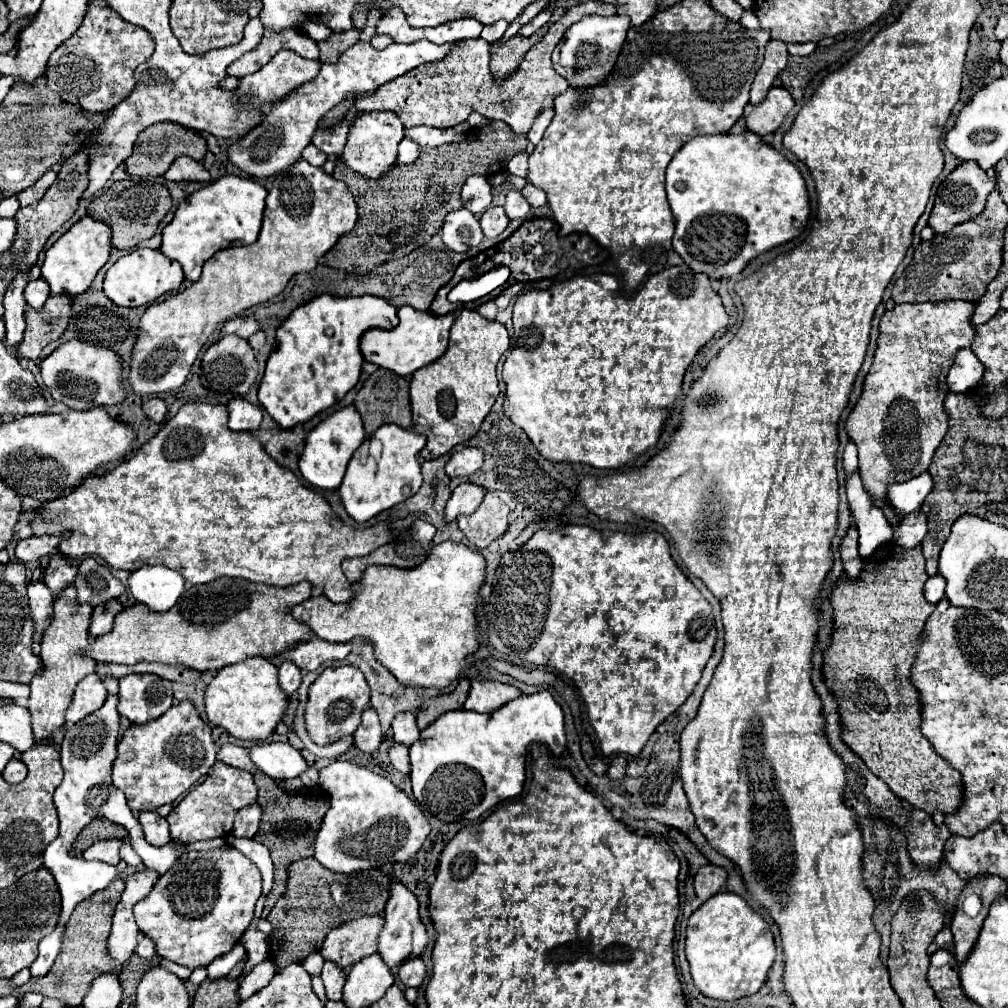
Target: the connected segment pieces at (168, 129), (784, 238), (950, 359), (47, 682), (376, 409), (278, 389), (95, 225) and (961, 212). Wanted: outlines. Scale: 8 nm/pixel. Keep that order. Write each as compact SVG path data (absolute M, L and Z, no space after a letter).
M160 122L154 126L148 126L144 132L140 132L132 156L126 160L126 170L132 176L142 176L142 178L152 178L152 176L162 176L170 164L178 156L190 156L194 160L202 160L206 154L206 140L190 128L184 128L176 122Z
M744 132L740 136L732 136L732 134L716 134L716 136L698 136L698 138L692 138L690 142L686 142L678 152L676 156L672 158L668 170L666 170L666 192L668 192L668 200L670 200L670 208L672 208L672 214L674 214L674 222L676 222L676 234L674 234L674 240L672 240L672 246L674 250L680 254L680 258L694 270L694 272L704 272L708 274L712 280L718 280L718 278L730 278L730 276L736 276L740 274L746 264L776 248L776 246L782 246L794 238L800 236L802 228L798 226L806 226L808 222L808 216L810 216L810 196L808 196L808 190L806 190L806 182L802 178L802 174L798 172L798 168L788 160L784 158L778 150L774 150L772 146L764 144L760 136L752 134L752 132Z
M950 300L950 302L924 302L924 304L896 304L892 310L886 310L882 320L880 320L880 336L878 336L878 346L876 346L876 354L874 354L874 362L870 366L870 372L864 378L864 386L862 386L862 394L854 406L854 410L850 412L848 420L846 420L846 434L852 438L852 442L858 446L858 458L860 458L860 478L864 482L864 488L870 492L870 496L874 498L884 498L886 500L886 490L888 484L892 482L906 482L910 478L916 478L918 474L926 472L926 468L932 462L932 454L934 450L940 446L944 434L946 434L946 426L948 426L948 418L944 416L944 398L948 394L948 384L946 384L946 374L950 370L950 366L954 364L954 356L960 348L968 348L972 344L972 336L974 336L974 324L972 324L972 314L974 314L974 304L972 302L964 302L964 300Z
M68 586L54 600L54 612L52 612L50 626L44 630L42 640L40 640L40 646L42 646L40 658L42 658L44 668L30 682L32 694L28 698L28 710L32 716L32 728L34 728L34 740L36 742L52 740L56 730L66 724L64 714L72 702L76 684L84 676L88 676L96 670L96 662L88 656L80 656L80 652L78 652L90 644L90 634L88 634L90 616L92 616L92 606L80 604L76 600L76 588L74 586Z
M378 368L374 374L368 376L368 380L364 382L364 386L360 388L358 396L356 396L356 410L360 412L362 420L364 420L364 428L368 432L368 436L372 436L382 424L398 424L402 428L410 428L412 422L412 412L410 412L410 396L408 396L408 378L398 376L386 368Z
M322 294L298 306L276 330L276 346L266 362L266 372L258 390L260 404L282 428L294 428L310 420L356 386L364 364L360 352L364 332L394 326L398 326L396 308L380 296L364 294L340 298Z
M84 216L82 220L78 220L66 234L62 234L48 250L42 262L42 278L50 284L50 294L68 294L68 296L78 296L82 292L86 292L94 280L94 276L98 274L98 270L108 262L111 244L111 229L108 224L102 224L98 220L92 220L90 216Z
M972 160L962 162L954 172L948 174L948 178L938 186L936 192L936 202L928 220L928 226L936 232L936 234L946 234L948 230L952 230L954 226L958 226L960 222L966 222L970 218L976 218L986 204L988 194L994 190L996 182L990 180L986 176L986 172Z

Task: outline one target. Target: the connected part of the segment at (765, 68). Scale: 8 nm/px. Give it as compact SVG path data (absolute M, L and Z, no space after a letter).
M772 40L766 48L766 56L764 56L764 64L760 66L754 82L752 82L752 90L750 90L750 104L760 104L766 96L766 92L772 88L774 78L786 68L788 64L788 50L786 44L780 40Z

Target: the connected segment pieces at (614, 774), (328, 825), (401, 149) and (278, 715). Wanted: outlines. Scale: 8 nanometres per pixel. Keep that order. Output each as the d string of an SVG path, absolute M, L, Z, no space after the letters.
M614 756L610 760L610 768L606 772L610 778L624 778L626 774L626 758L624 756Z
M332 762L320 770L320 786L330 794L332 806L316 834L314 858L332 872L352 874L384 864L408 862L430 834L430 824L422 810L388 776L374 774L351 762Z
M402 138L398 146L398 164L412 164L420 156L422 148L412 138Z
M248 658L218 670L206 688L206 714L216 726L242 740L266 740L282 722L288 708L288 696L280 688L278 668L266 658Z

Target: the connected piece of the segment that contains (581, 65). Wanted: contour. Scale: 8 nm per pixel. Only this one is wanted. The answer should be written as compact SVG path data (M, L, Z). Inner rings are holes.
M588 16L564 34L558 64L554 64L556 72L562 74L570 86L592 86L598 84L602 78L608 78L610 70L616 64L620 48L626 40L626 32L630 30L628 16Z

